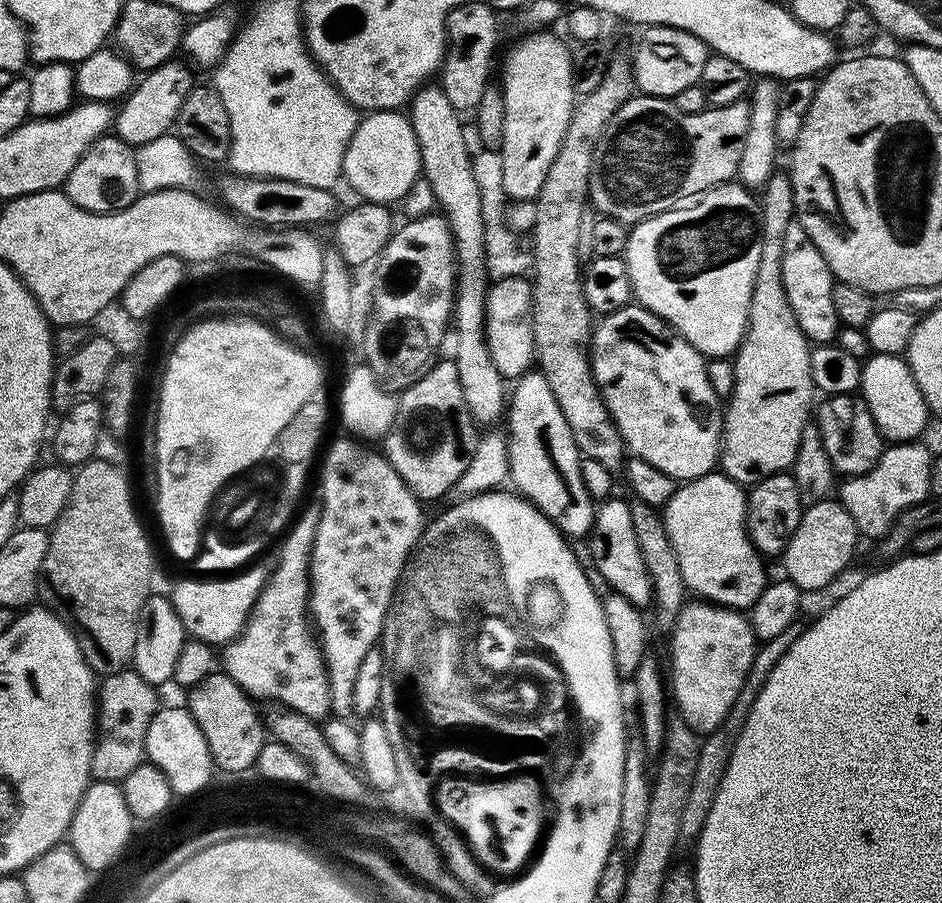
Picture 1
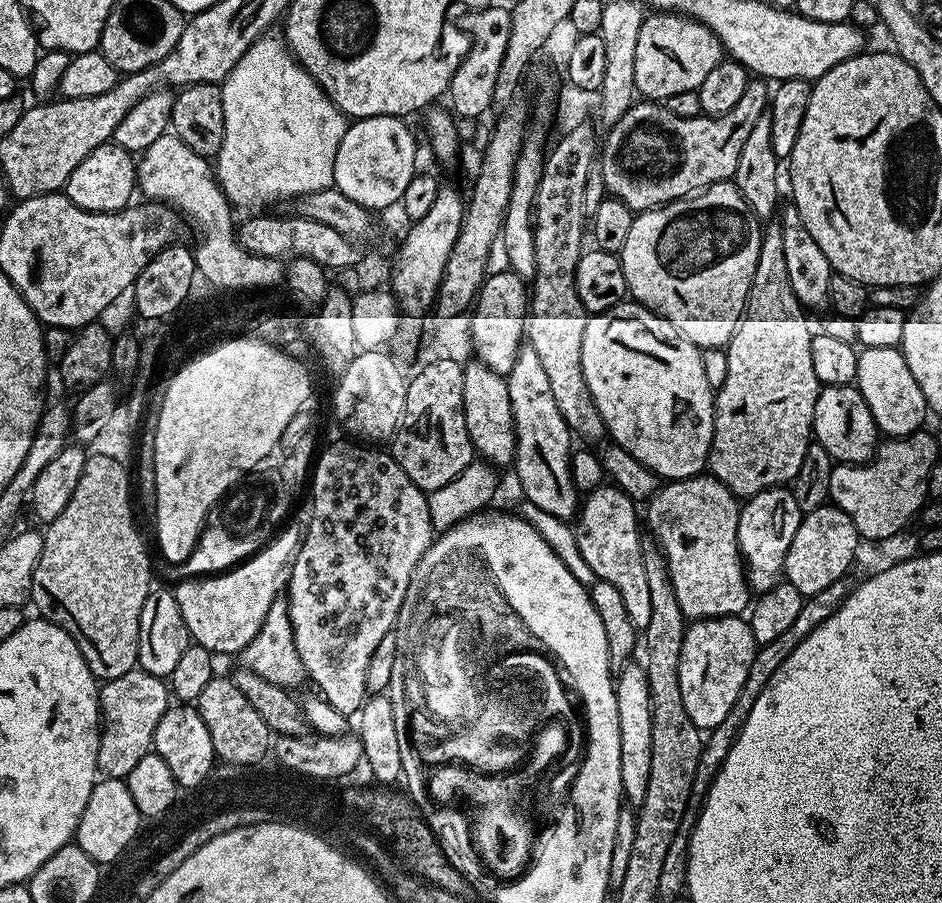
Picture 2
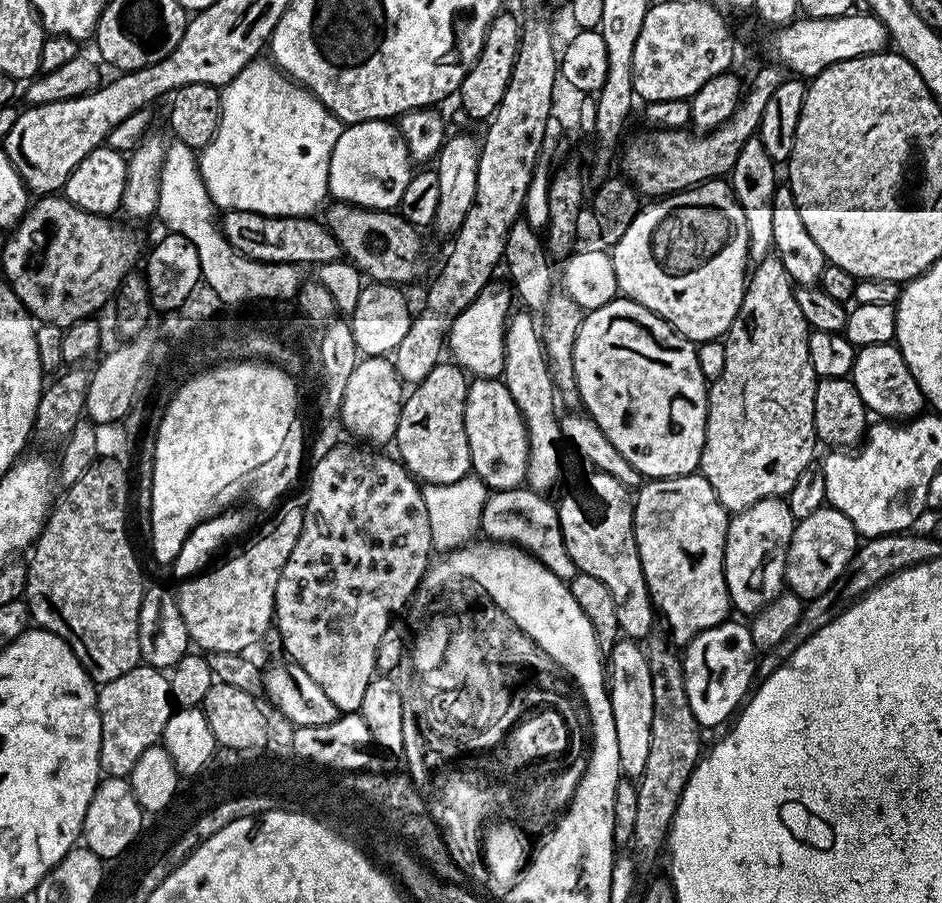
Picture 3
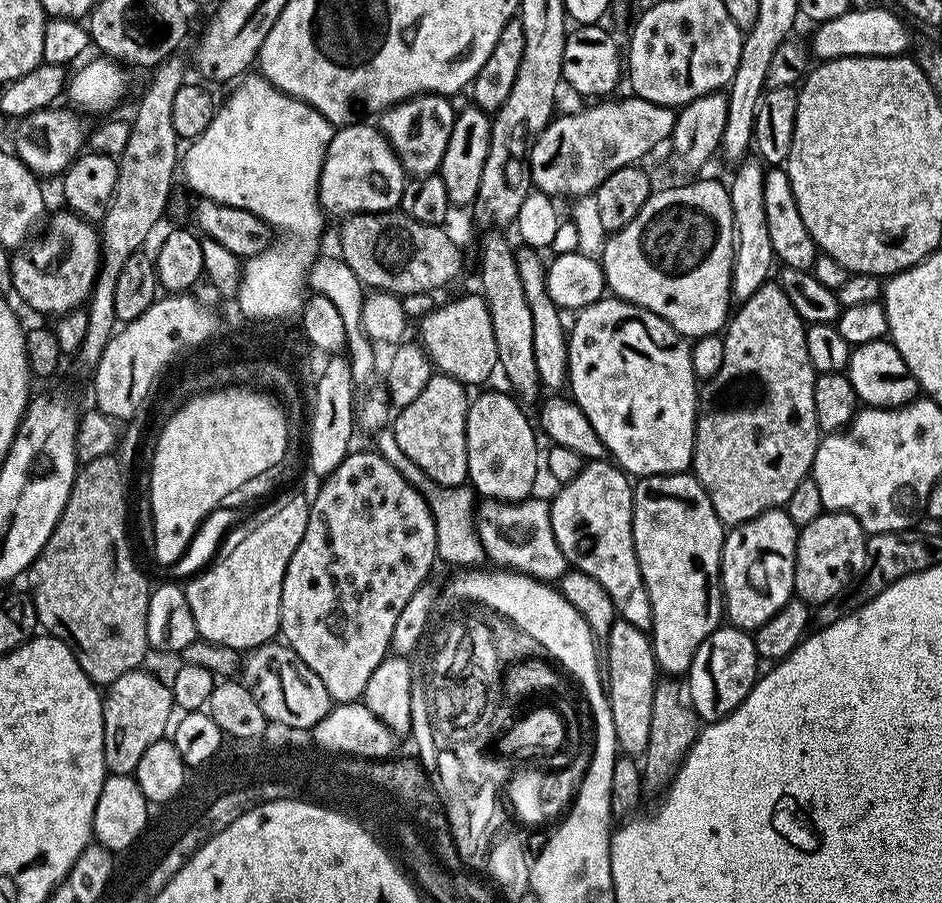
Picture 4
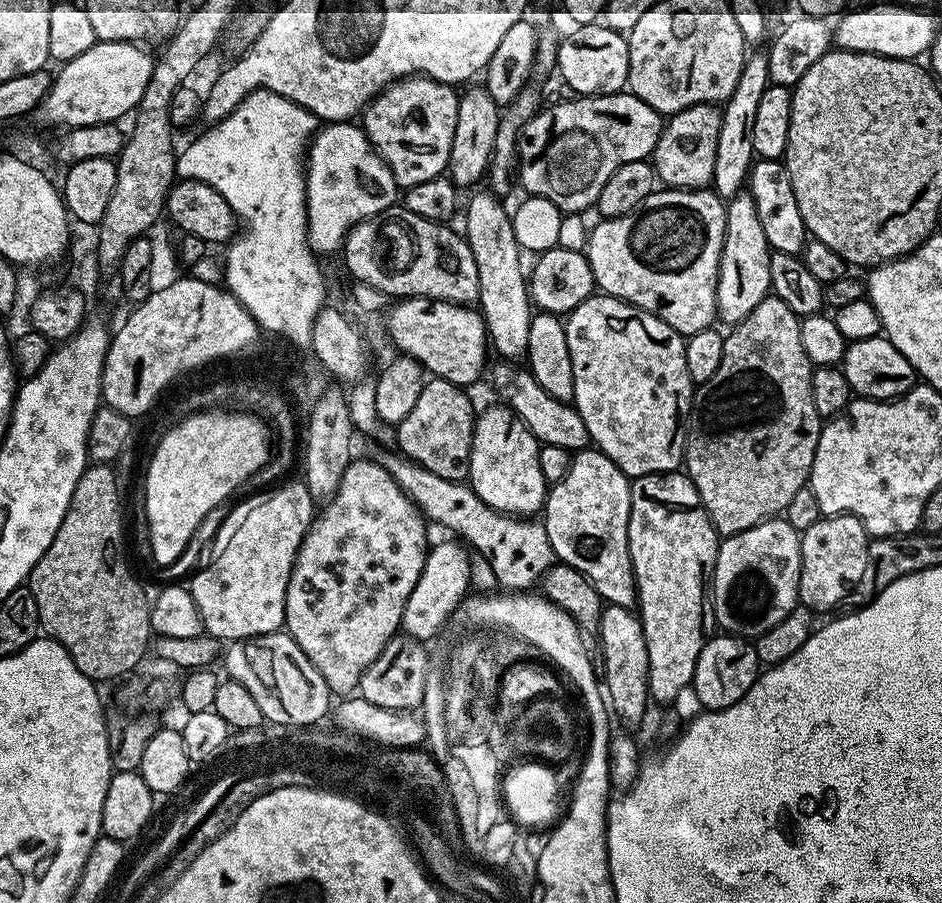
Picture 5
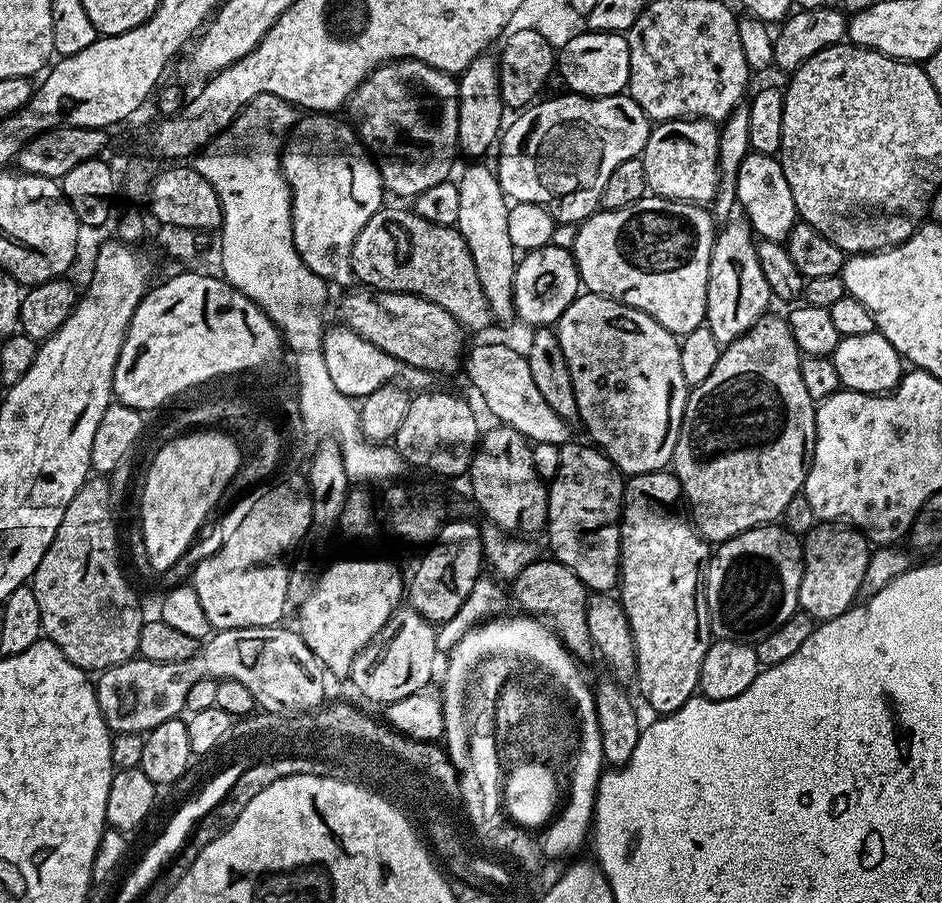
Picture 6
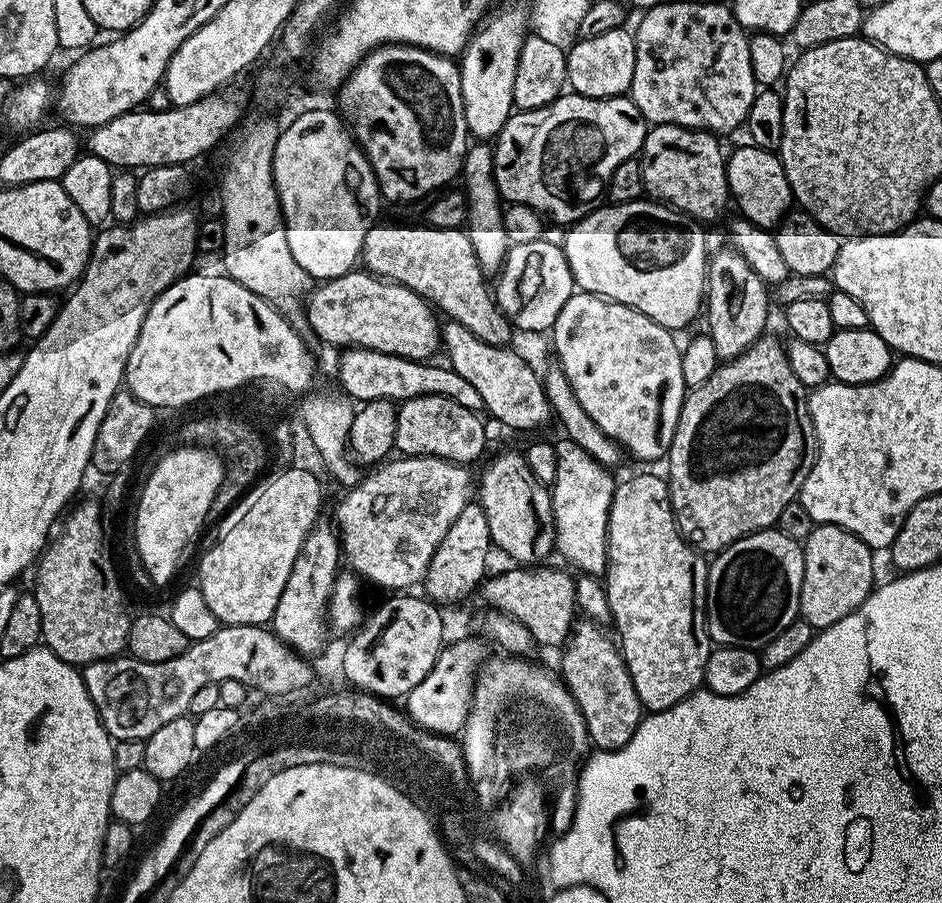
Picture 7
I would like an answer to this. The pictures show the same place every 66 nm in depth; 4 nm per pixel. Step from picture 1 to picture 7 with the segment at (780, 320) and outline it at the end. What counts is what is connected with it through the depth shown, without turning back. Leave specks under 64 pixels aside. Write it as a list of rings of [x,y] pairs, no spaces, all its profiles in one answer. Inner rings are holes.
[[[765,334],[733,360],[723,361],[714,370],[714,374],[706,378],[702,386],[691,389],[685,395],[678,426],[674,430],[674,442],[670,442],[670,450],[666,457],[666,465],[668,464],[666,479],[668,493],[672,499],[672,509],[676,515],[676,525],[680,528],[680,535],[692,545],[693,549],[704,554],[715,554],[752,532],[761,532],[763,528],[773,527],[779,521],[782,510],[786,510],[786,506],[793,504],[799,497],[800,488],[806,482],[816,461],[816,431],[808,409],[808,394],[809,389],[804,388],[802,382],[798,382],[798,377],[794,375],[794,370],[790,370],[787,347],[783,343],[779,344],[771,334]]]

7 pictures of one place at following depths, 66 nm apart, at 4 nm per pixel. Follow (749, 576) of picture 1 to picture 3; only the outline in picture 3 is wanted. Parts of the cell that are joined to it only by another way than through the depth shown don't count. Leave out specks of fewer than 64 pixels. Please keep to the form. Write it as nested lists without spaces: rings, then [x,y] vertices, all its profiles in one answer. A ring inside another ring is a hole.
[[[699,474],[671,476],[661,480],[645,479],[634,496],[634,538],[646,578],[646,586],[652,595],[652,603],[662,620],[669,624],[667,635],[673,645],[686,646],[702,630],[725,623],[728,612],[733,611],[732,598],[728,593],[724,576],[724,551],[728,538],[730,514],[714,494],[714,486]]]

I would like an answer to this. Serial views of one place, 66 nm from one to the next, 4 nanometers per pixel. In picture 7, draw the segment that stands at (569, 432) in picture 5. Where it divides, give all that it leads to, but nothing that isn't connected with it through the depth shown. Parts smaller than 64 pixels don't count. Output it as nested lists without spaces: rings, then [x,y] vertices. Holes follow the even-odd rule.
[[[448,320],[442,328],[442,348],[448,351],[447,363],[478,390],[484,410],[500,424],[528,432],[540,428],[552,416],[552,407],[544,393],[544,381],[511,347],[495,348],[470,334],[466,326]]]

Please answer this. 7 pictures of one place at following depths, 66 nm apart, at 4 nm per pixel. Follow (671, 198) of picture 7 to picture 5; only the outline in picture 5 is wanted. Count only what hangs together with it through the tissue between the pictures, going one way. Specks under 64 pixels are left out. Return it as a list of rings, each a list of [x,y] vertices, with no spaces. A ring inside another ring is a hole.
[[[695,104],[675,113],[665,123],[650,157],[656,179],[661,185],[670,188],[708,188],[713,183],[720,114],[721,109],[715,104]]]

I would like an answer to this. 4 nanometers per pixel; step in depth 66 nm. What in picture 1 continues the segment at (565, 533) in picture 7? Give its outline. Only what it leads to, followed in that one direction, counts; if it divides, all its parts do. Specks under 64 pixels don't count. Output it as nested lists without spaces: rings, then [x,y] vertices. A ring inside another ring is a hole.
[[[609,498],[597,507],[594,526],[586,543],[593,554],[594,565],[598,566],[598,571],[608,583],[609,589],[630,598],[634,607],[644,610],[652,604],[652,580],[642,562],[642,550],[638,550],[638,537],[634,534],[628,500],[616,499]]]

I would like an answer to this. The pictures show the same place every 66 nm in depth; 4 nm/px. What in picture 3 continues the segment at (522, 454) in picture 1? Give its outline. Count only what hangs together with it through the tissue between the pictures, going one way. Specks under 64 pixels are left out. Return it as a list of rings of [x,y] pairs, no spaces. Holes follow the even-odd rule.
[[[516,310],[509,315],[504,325],[504,370],[502,379],[506,390],[514,394],[514,402],[524,415],[524,425],[528,431],[528,475],[527,487],[535,492],[548,494],[559,480],[562,480],[562,451],[556,443],[561,443],[560,421],[556,404],[558,393],[552,387],[548,358],[544,352],[541,329],[534,321],[533,313]]]

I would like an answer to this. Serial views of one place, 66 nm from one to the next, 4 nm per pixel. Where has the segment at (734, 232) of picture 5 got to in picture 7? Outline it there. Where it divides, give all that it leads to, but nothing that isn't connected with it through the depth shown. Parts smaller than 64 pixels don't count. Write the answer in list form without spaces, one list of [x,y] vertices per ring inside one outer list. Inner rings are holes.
[[[726,246],[721,252],[711,253],[706,281],[706,316],[708,312],[706,334],[714,342],[714,350],[720,355],[721,361],[733,360],[754,341],[765,335],[767,328],[764,327],[768,324],[768,308],[770,309],[769,289],[769,285],[765,284],[762,278],[758,278],[758,274],[754,274],[750,262],[746,262],[746,258],[742,258],[742,254],[738,254],[731,247]]]

